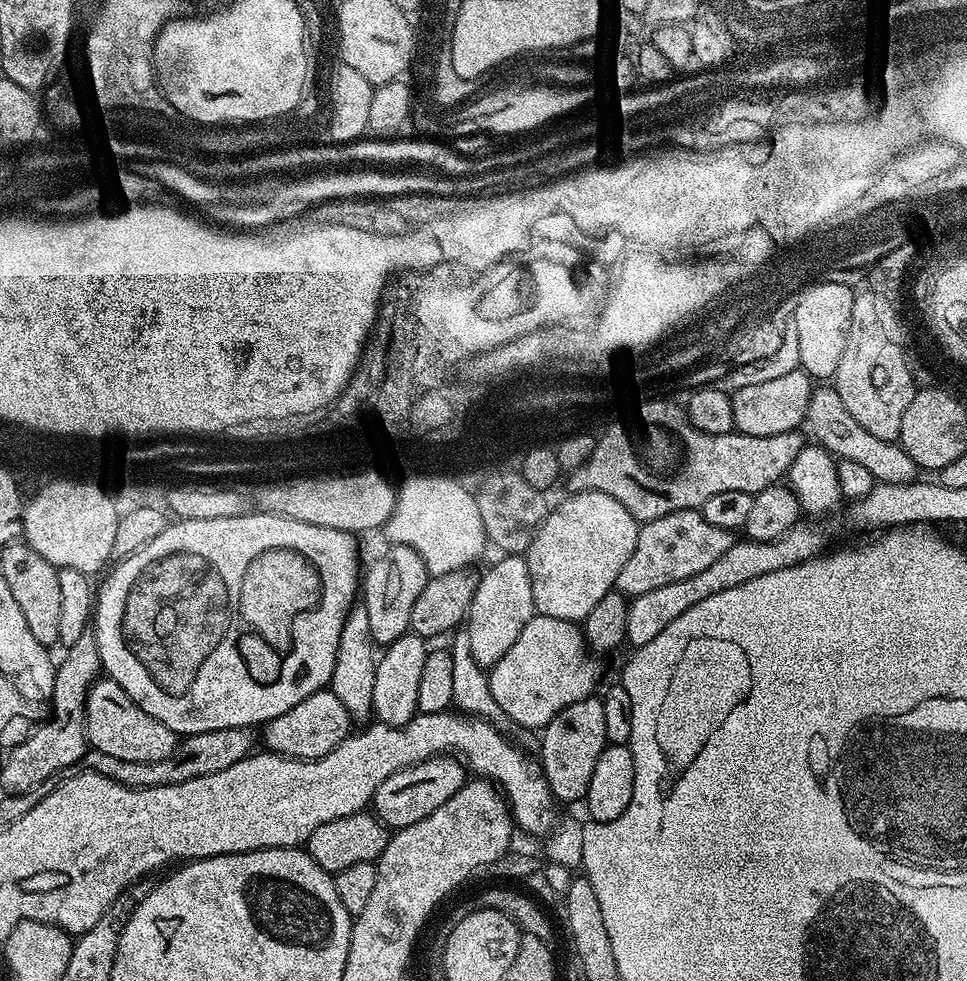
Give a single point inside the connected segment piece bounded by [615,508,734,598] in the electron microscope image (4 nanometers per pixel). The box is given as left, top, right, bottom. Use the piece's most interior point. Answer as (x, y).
(677, 545)

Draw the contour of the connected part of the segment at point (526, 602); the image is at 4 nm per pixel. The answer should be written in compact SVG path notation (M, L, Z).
M504 554L499 558L501 560L494 561L485 570L484 576L482 572L482 575L477 579L474 598L470 602L466 621L466 635L470 654L474 658L477 669L480 670L491 670L500 661L502 654L506 654L506 650L510 650L510 646L514 646L514 641L518 639L518 634L522 634L526 622L530 622L530 618L537 615L534 606L534 590L530 586L530 570L528 569L527 559L520 554Z

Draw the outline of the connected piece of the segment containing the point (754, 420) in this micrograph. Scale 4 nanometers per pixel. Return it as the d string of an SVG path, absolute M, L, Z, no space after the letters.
M803 370L762 382L760 385L737 387L731 393L735 431L755 436L797 431L805 423L813 391L813 377Z

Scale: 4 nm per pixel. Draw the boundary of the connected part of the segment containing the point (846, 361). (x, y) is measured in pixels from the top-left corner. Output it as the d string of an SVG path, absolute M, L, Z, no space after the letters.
M869 288L856 292L846 350L842 350L842 362L838 362L834 387L838 398L846 402L846 410L850 410L850 415L870 430L870 434L883 440L899 441L902 417L918 388L912 385L913 369L901 359L896 343L889 339L889 316L893 311L893 304Z

